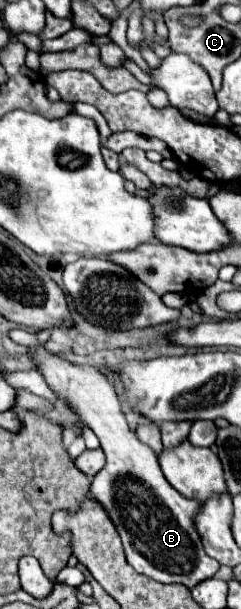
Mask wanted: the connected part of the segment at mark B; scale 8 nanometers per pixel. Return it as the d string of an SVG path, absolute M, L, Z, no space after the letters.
M34 347L30 351L38 363L38 371L46 377L50 389L72 405L72 411L98 435L100 447L106 453L106 465L96 473L90 493L104 505L112 517L126 551L128 563L160 583L182 583L192 589L196 583L214 577L218 563L204 553L200 535L192 525L192 517L200 511L200 503L182 497L162 475L156 453L136 439L130 431L114 383L106 379L96 367L78 367L58 355Z

